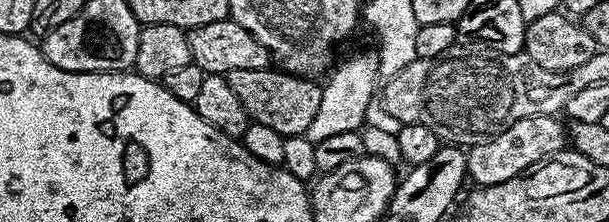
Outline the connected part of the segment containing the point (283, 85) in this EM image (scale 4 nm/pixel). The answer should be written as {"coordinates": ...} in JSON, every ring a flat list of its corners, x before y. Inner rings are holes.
{"coordinates":[[280,68,236,70,227,75,239,104,247,108,253,122,267,125,284,136,304,135,315,120,321,104,321,86,314,79,287,74]]}

